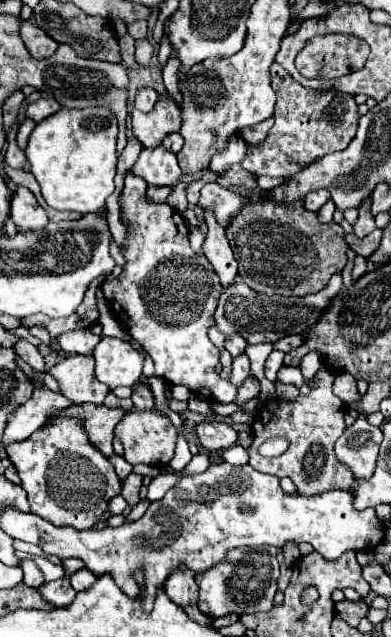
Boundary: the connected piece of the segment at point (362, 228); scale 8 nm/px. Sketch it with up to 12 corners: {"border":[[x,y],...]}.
{"border":[[369,197],[361,201],[359,217],[353,223],[357,237],[375,229],[375,217],[369,213]]}

